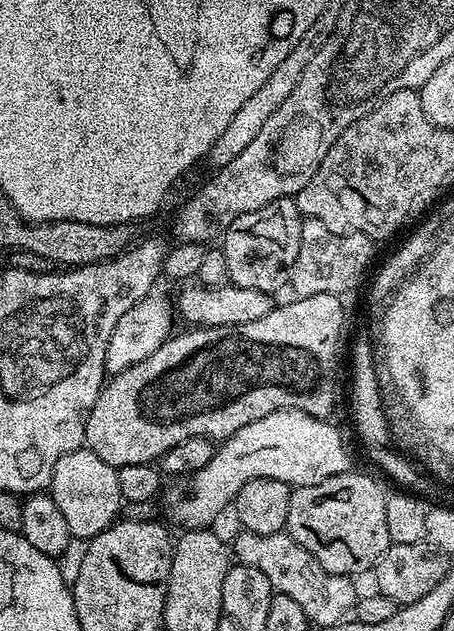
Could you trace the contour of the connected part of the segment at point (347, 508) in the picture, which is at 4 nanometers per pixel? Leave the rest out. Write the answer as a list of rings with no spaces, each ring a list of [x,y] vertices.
[[[352,470],[342,472],[333,478],[325,478],[325,482],[317,482],[313,486],[305,486],[292,491],[289,502],[289,518],[286,533],[293,537],[325,570],[333,574],[341,574],[359,578],[362,572],[370,573],[375,564],[390,548],[388,523],[385,522],[385,508],[388,493],[371,476]]]

